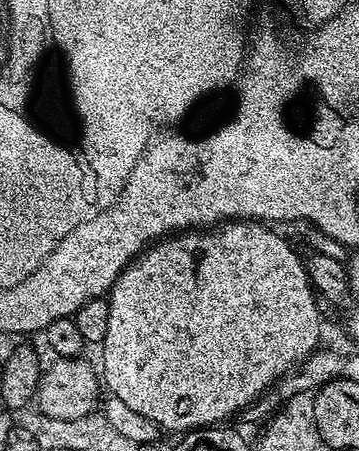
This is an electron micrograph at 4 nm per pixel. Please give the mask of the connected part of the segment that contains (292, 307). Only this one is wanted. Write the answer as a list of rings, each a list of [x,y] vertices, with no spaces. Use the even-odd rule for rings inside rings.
[[[239,217],[233,221],[227,221],[221,225],[215,225],[206,230],[191,229],[189,231],[171,234],[169,237],[163,237],[157,240],[153,245],[147,247],[145,251],[141,251],[136,258],[131,260],[120,275],[116,277],[116,281],[111,285],[108,292],[108,302],[110,305],[110,308],[108,309],[108,333],[104,337],[102,344],[100,344],[100,351],[102,351],[102,367],[100,363],[100,375],[104,380],[105,390],[107,387],[107,392],[109,392],[110,395],[120,397],[120,401],[124,401],[124,405],[128,405],[130,408],[136,409],[136,413],[141,413],[144,417],[148,417],[148,421],[152,421],[163,432],[178,431],[177,433],[185,433],[187,431],[197,431],[200,427],[212,427],[225,424],[227,420],[229,420],[226,419],[229,415],[234,415],[237,411],[244,410],[246,406],[247,410],[247,408],[249,408],[255,401],[261,400],[262,396],[265,395],[267,391],[271,390],[286,372],[294,370],[303,359],[309,357],[319,346],[318,338],[322,335],[322,319],[318,316],[318,303],[320,304],[320,299],[315,292],[314,284],[310,282],[310,278],[306,272],[303,256],[301,254],[298,256],[297,253],[294,252],[293,245],[290,244],[284,236],[277,235],[273,230],[277,231],[273,226],[267,225],[265,222],[247,221]]]

